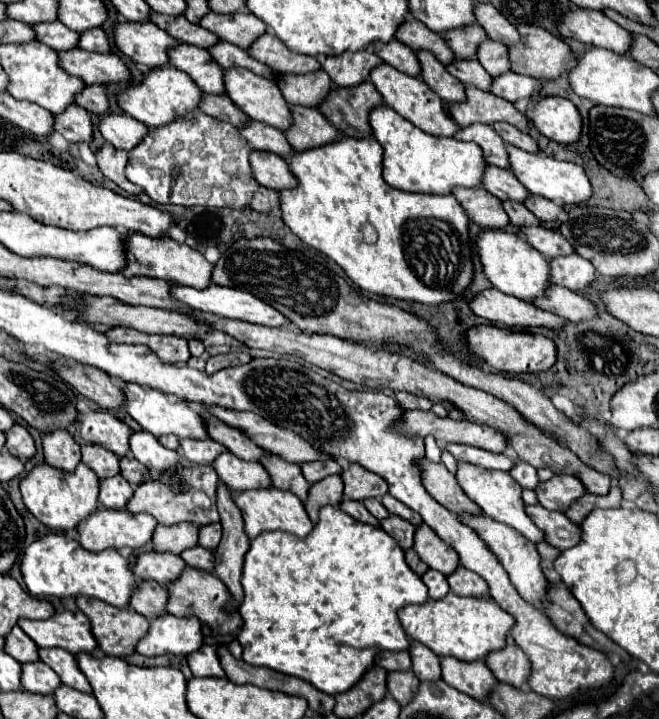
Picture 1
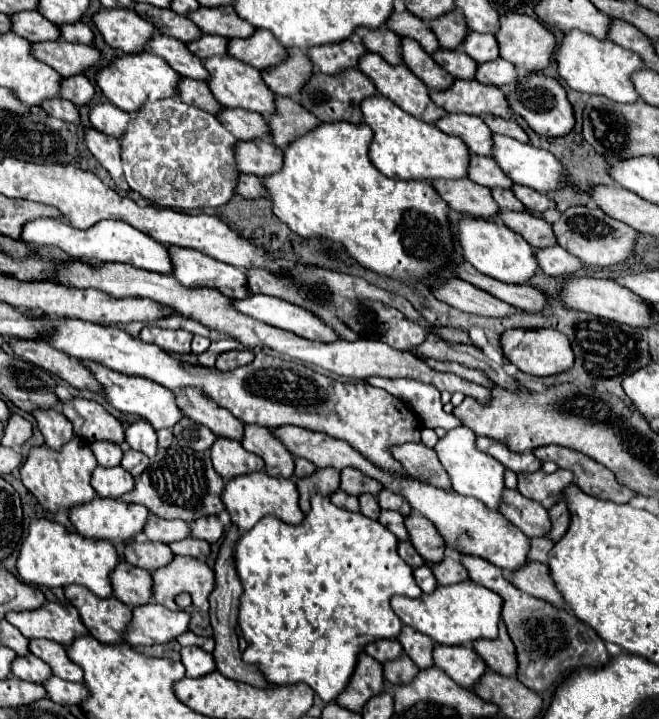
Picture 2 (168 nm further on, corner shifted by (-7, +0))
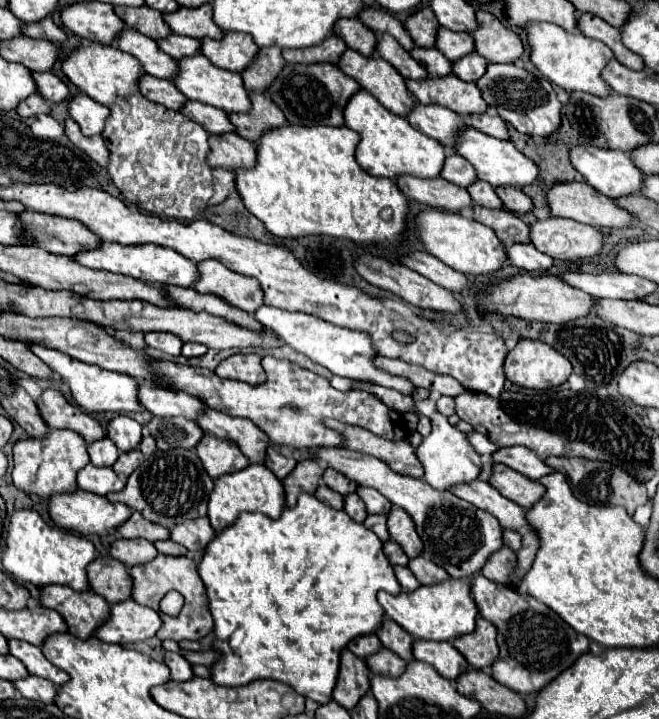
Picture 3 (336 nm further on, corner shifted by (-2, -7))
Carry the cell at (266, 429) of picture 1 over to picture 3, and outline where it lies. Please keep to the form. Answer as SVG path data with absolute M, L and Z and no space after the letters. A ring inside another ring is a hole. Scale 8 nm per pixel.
M317 447L317 449L313 449L313 455L325 467L339 471L341 475L355 481L357 485L377 489L393 505L405 509L411 515L411 519L415 521L417 533L421 535L421 539L425 543L423 553L437 565L445 567L445 571L455 579L461 575L479 573L481 567L487 563L487 559L505 545L503 543L503 527L491 513L475 509L473 505L461 501L459 497L455 497L449 491L437 491L421 479L399 475L399 473L391 471L379 459L369 457L365 453L351 451L347 447Z

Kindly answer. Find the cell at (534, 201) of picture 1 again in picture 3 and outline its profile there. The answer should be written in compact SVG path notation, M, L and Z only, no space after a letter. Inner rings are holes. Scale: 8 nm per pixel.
M501 187L495 189L495 193L499 195L499 199L503 201L505 209L513 211L513 213L529 213L533 211L533 201L529 195L525 195L521 189L513 189L513 187Z

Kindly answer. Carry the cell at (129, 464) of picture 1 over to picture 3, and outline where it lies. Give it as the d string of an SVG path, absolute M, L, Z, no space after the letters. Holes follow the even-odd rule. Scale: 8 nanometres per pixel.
M135 449L135 451L129 451L129 453L119 455L119 459L117 459L117 463L113 465L113 469L115 469L115 473L117 473L119 477L129 477L143 461L145 461L143 453L141 453L139 449Z

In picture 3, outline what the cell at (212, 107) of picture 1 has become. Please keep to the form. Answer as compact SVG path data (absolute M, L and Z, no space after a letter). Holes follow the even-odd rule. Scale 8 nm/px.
M145 75L141 79L141 95L145 95L149 101L161 103L173 111L181 111L181 105L185 105L187 97L175 89L173 81L167 79L157 79L157 77L149 77Z

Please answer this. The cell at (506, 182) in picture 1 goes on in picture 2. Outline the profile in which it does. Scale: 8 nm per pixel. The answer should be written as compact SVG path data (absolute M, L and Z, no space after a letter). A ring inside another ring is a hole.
M470 154L468 160L468 178L474 180L480 186L486 188L512 188L510 178L506 178L506 174L500 170L500 166L488 158L488 156L478 156L478 154Z

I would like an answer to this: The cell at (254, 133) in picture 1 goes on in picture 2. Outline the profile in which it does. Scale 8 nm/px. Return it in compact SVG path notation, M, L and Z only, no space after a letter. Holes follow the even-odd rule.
M222 108L216 114L216 118L238 140L268 138L268 134L270 134L270 128L268 128L266 120L260 114L256 114L256 112L248 112L248 110L240 110L240 108Z

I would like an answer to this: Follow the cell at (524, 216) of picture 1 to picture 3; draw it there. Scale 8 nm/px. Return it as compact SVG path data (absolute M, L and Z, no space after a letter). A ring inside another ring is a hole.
M485 181L473 183L467 191L473 197L473 201L477 205L481 205L481 207L487 207L487 209L501 209L503 207L503 201L497 197L495 189L489 183L485 183Z

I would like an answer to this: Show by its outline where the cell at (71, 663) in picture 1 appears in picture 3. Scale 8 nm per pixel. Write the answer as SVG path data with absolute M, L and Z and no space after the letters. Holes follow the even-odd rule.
M11 639L11 641L9 641L9 651L11 651L11 655L19 657L19 659L25 663L25 667L29 669L31 675L49 679L49 681L53 681L57 687L61 687L63 683L69 681L69 675L67 675L63 669L57 669L55 665L51 665L51 661L43 655L41 647L33 647L31 643Z

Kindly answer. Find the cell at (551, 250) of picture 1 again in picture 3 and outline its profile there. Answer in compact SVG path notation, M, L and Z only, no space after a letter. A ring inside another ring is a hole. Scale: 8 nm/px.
M475 205L475 221L491 227L505 245L529 243L529 225L507 209L485 209Z

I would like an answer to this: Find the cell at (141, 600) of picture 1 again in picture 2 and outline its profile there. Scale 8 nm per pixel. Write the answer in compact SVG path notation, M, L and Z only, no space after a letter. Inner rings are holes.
M122 560L116 566L116 570L112 574L112 586L114 586L114 596L120 602L124 602L128 608L152 602L150 572L130 566L126 560Z

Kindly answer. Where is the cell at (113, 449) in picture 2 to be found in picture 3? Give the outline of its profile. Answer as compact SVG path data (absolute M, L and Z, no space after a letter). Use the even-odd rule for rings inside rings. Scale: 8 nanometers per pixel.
M107 437L101 439L101 441L97 441L97 443L91 443L87 447L87 451L89 451L91 463L95 467L111 467L119 459L119 449Z

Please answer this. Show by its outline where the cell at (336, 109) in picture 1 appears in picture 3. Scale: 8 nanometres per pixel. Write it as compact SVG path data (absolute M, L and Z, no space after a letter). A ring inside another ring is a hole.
M317 63L317 65L285 65L277 81L269 87L267 95L279 105L279 109L285 113L289 123L293 125L331 125L341 127L345 125L343 111L349 103L349 97L353 97L357 91L361 91L359 83L351 77L347 77L337 65L331 63Z

